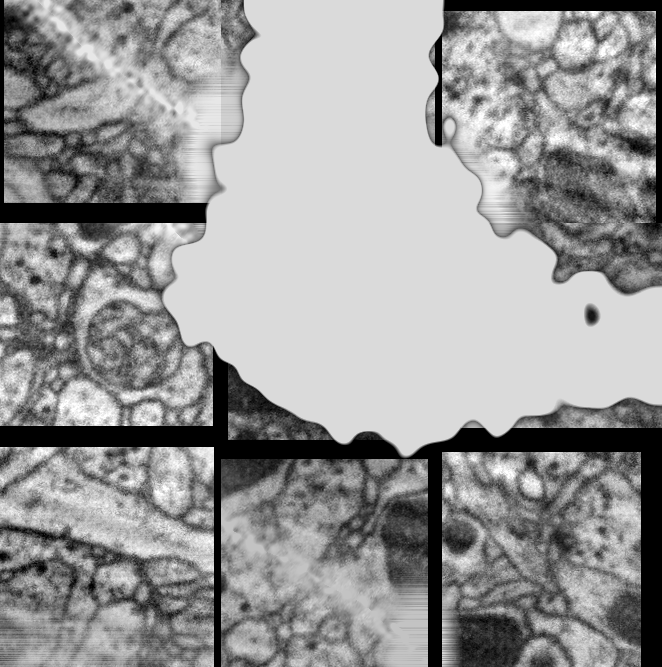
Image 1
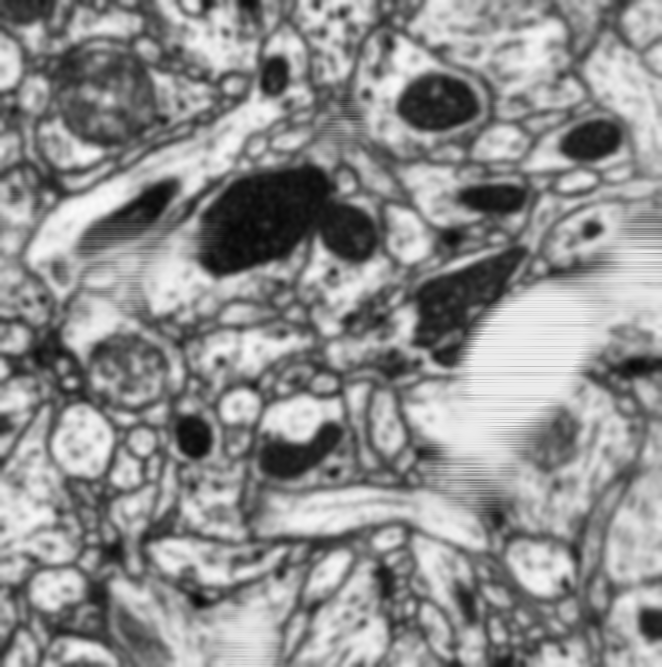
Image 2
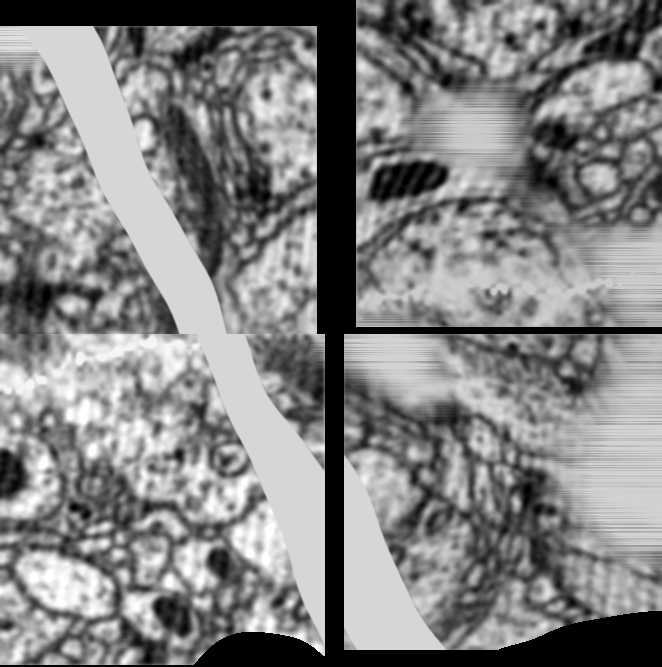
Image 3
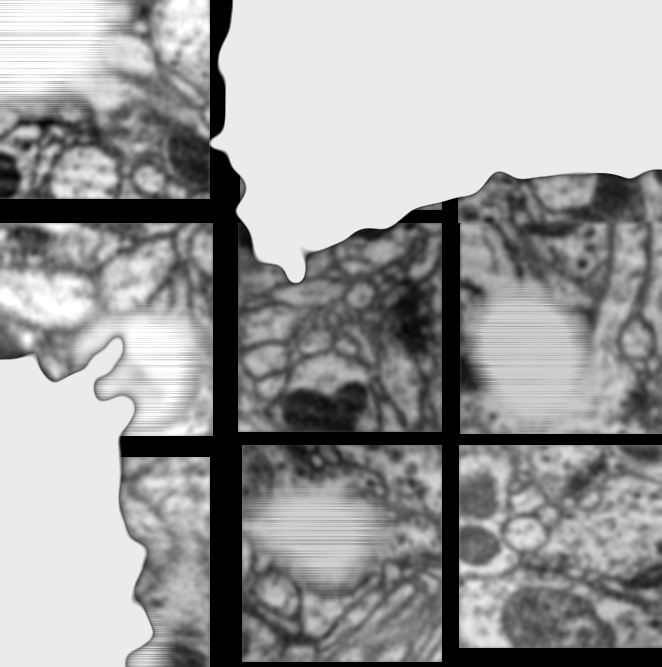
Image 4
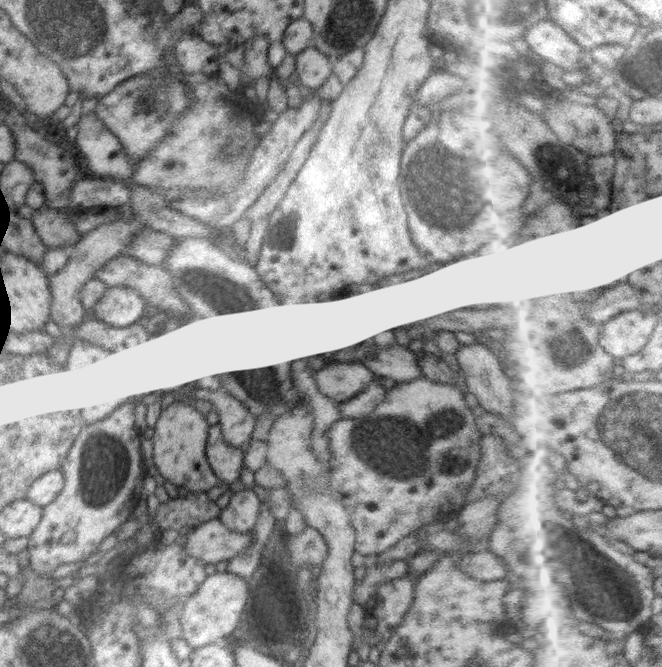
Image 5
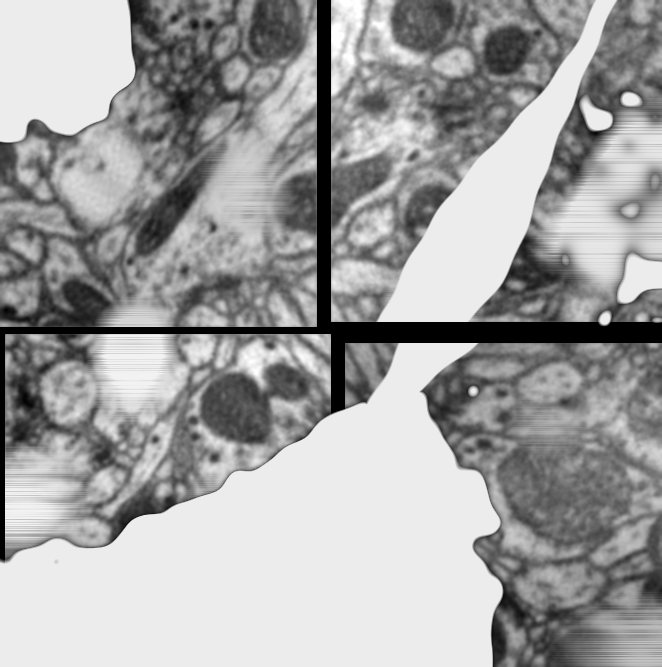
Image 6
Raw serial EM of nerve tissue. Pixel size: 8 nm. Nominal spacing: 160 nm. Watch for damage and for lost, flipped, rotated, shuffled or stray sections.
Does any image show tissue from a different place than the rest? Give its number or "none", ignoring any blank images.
3

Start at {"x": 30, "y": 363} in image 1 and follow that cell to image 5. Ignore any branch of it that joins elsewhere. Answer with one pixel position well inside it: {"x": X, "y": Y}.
{"x": 104, "y": 481}

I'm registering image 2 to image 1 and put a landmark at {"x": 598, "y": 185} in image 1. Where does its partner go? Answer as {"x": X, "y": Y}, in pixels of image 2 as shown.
{"x": 149, "y": 623}

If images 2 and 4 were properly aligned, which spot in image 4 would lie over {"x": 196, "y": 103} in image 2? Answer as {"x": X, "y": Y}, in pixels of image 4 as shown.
{"x": 421, "y": 544}

